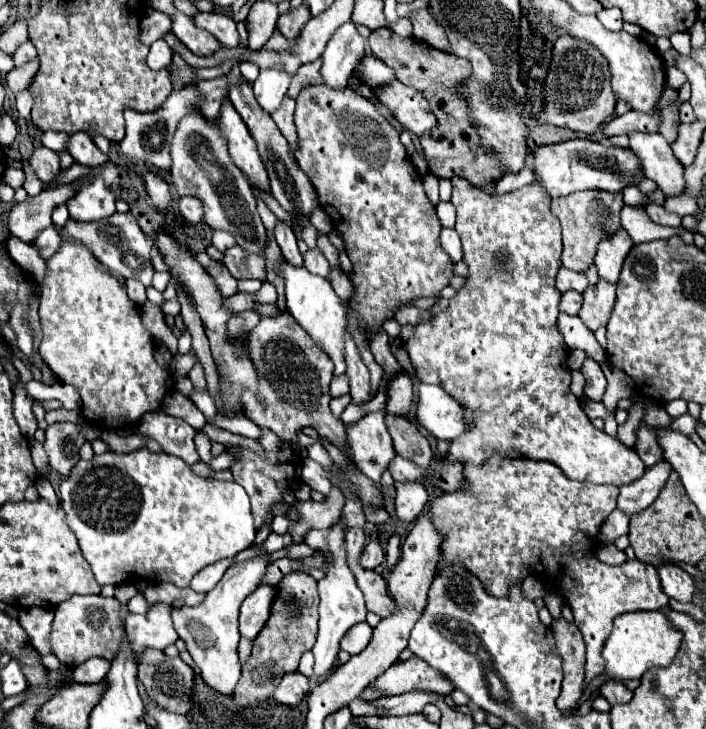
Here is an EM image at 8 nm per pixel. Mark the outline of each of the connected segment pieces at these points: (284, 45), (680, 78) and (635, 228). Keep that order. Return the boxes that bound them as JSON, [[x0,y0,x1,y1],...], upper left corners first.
[[262,28,291,51],[667,67,687,89],[621,207,687,245]]

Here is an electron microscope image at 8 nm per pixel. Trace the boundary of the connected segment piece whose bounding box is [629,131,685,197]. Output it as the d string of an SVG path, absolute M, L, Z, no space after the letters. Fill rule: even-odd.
M629 133L629 149L639 157L645 177L653 179L667 197L677 195L685 187L683 165L659 133Z

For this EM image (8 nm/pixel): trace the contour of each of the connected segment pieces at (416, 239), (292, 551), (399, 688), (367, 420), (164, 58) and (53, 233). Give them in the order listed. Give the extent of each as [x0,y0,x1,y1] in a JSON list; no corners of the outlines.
[[295,85,453,399],[285,543,315,559],[369,657,453,697],[345,411,393,481],[147,39,173,69],[31,225,61,259]]

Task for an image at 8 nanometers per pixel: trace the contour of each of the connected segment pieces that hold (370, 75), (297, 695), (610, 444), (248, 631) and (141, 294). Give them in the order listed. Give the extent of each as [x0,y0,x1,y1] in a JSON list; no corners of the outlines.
[[353,53,397,91],[273,671,309,707],[405,177,645,485],[239,585,275,641],[127,279,147,305]]

